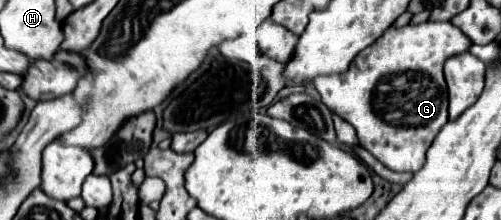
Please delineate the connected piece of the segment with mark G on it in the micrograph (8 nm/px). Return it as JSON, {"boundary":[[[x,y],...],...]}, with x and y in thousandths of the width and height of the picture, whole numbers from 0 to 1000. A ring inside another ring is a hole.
{"boundary":[[[856,91],[848,109],[812,109],[804,127],[780,118],[760,182],[745,191],[737,227],[725,227],[705,264],[705,300],[697,300],[689,336],[645,336],[641,355],[629,355],[625,382],[649,482],[709,582],[717,655],[756,736],[788,782],[832,782],[848,736],[848,691],[864,627],[896,545],[884,282],[904,245],[928,236],[936,200],[936,173],[900,100]]]}

